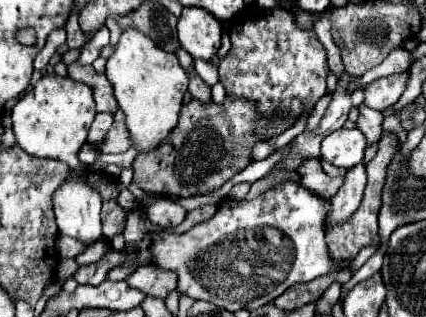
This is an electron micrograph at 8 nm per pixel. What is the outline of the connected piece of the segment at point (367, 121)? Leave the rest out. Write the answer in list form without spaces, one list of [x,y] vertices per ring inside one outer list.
[[[365,104],[359,106],[359,112],[361,112],[361,116],[359,116],[359,120],[357,120],[357,128],[365,134],[367,146],[371,146],[371,144],[379,142],[379,138],[381,138],[381,132],[383,132],[383,128],[381,128],[381,124],[383,124],[383,114],[377,112],[377,110],[367,108]]]

